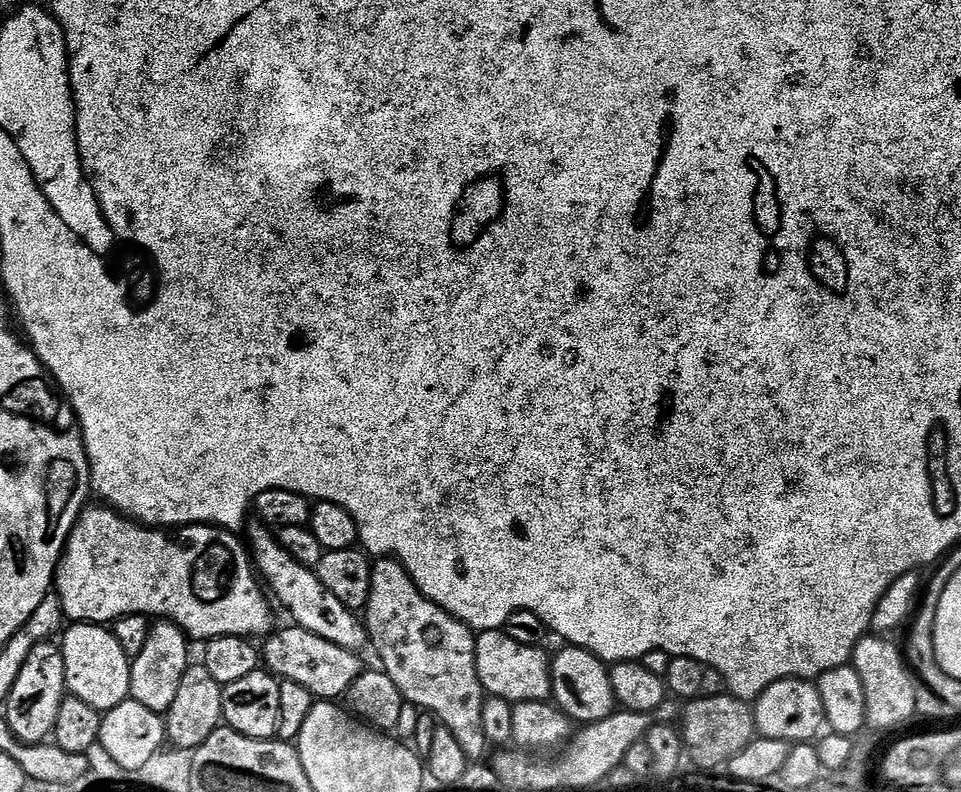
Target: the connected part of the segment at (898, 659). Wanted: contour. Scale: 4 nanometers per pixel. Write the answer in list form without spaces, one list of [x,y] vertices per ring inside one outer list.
[[[869,634],[858,642],[852,651],[851,663],[858,678],[862,678],[862,686],[866,694],[867,723],[876,728],[896,728],[904,724],[916,712],[916,688],[912,685],[913,673],[906,663],[905,657],[891,644],[891,639]]]

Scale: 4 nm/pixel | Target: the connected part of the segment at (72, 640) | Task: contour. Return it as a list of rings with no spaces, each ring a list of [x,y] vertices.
[[[76,622],[68,627],[62,632],[64,683],[67,691],[105,714],[131,697],[132,660],[126,650],[118,646],[118,638],[107,627],[83,622]]]

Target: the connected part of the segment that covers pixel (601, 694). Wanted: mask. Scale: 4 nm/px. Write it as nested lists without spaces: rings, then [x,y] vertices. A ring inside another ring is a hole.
[[[561,647],[557,656],[550,660],[552,670],[552,694],[551,699],[557,708],[568,717],[569,720],[580,726],[597,724],[612,713],[617,711],[618,705],[614,698],[614,686],[610,686],[610,668],[603,660],[599,660],[590,650]]]

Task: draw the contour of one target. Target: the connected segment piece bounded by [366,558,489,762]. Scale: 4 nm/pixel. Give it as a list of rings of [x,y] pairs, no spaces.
[[[380,558],[372,565],[372,581],[370,582],[370,598],[368,599],[368,607],[366,609],[366,627],[368,630],[368,638],[371,647],[376,647],[376,652],[380,655],[382,670],[394,682],[394,686],[398,686],[398,690],[405,698],[409,705],[417,704],[420,708],[425,708],[428,712],[433,712],[440,719],[439,723],[450,730],[450,734],[454,734],[454,738],[458,738],[458,746],[462,747],[463,752],[468,756],[469,761],[476,762],[476,759],[483,756],[488,750],[486,742],[486,734],[482,734],[482,706],[486,699],[484,687],[480,685],[478,678],[478,670],[476,669],[476,636],[472,629],[467,628],[461,620],[455,620],[449,612],[442,610],[433,600],[427,600],[418,590],[418,586],[412,581],[412,576],[397,560],[391,558]]]

